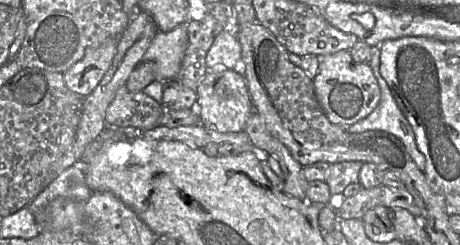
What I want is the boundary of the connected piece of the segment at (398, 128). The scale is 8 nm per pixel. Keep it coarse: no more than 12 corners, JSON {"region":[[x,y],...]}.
{"region":[[380,49],[368,64],[380,88],[377,107],[348,127],[352,133],[380,130],[400,139],[424,173],[425,157],[380,68]]}

